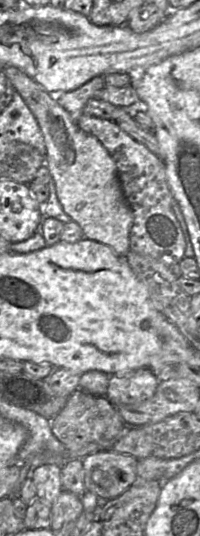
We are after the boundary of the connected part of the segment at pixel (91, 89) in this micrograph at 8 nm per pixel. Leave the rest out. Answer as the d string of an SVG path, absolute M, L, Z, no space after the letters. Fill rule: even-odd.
M96 76L75 90L48 93L51 98L69 112L72 120L77 123L78 119L84 114L84 107L87 102L96 98L96 93L104 86L104 76Z

